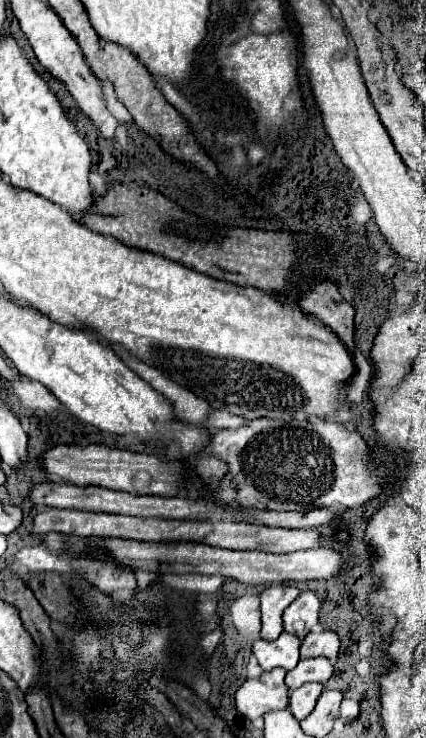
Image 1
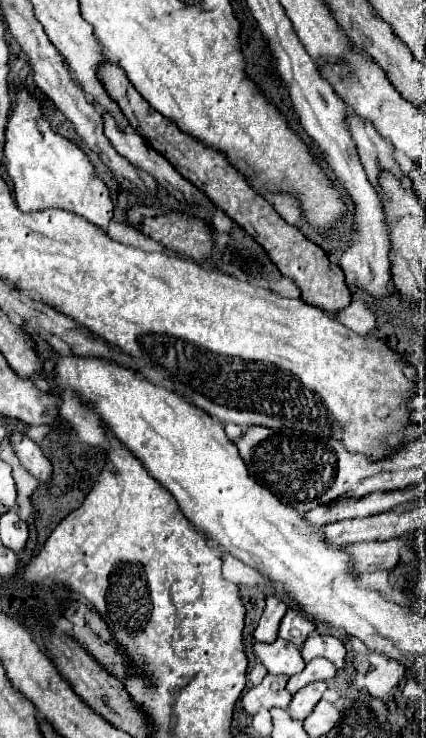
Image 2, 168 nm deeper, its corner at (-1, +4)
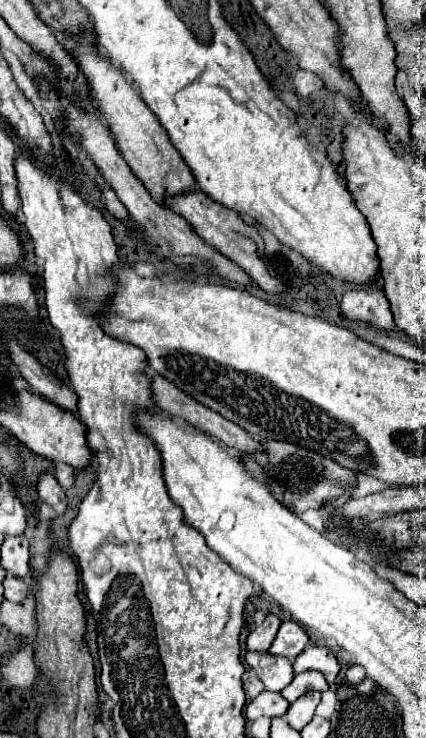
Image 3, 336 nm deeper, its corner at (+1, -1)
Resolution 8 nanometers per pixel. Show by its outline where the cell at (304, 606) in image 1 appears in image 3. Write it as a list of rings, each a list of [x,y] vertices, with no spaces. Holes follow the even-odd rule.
[[[284,621],[270,647],[270,653],[286,655],[286,657],[294,659],[300,655],[300,651],[306,647],[306,643],[308,643],[308,633],[298,623]]]

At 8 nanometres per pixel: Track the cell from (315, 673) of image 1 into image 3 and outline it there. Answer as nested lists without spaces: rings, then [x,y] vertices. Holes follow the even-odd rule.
[[[304,671],[300,675],[294,677],[294,681],[282,689],[282,697],[288,701],[288,703],[294,703],[300,695],[308,693],[308,691],[326,691],[328,689],[328,681],[326,677],[320,673],[320,671]]]

